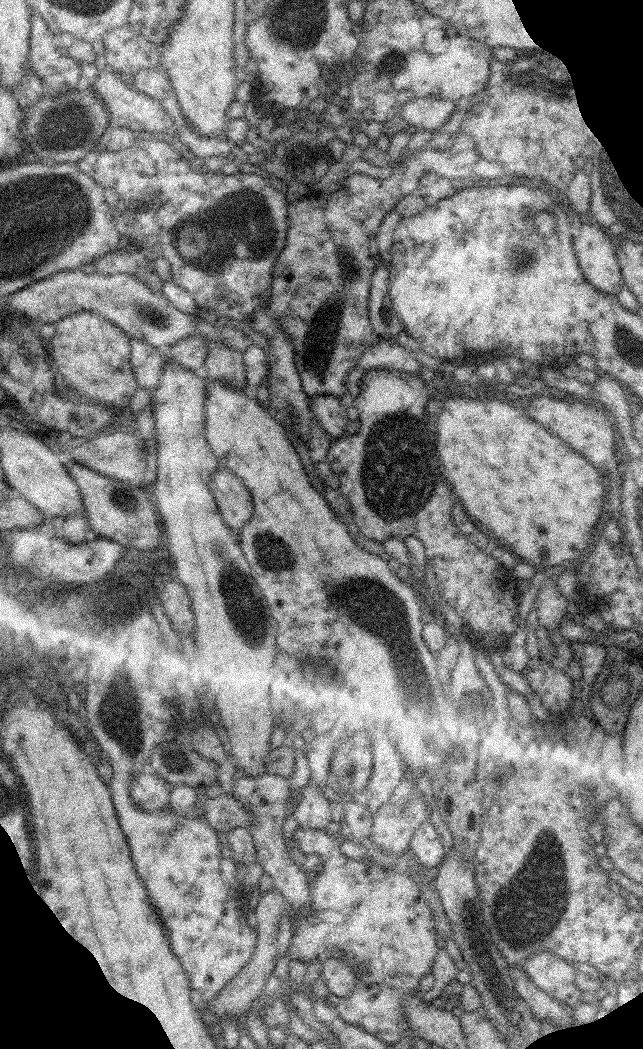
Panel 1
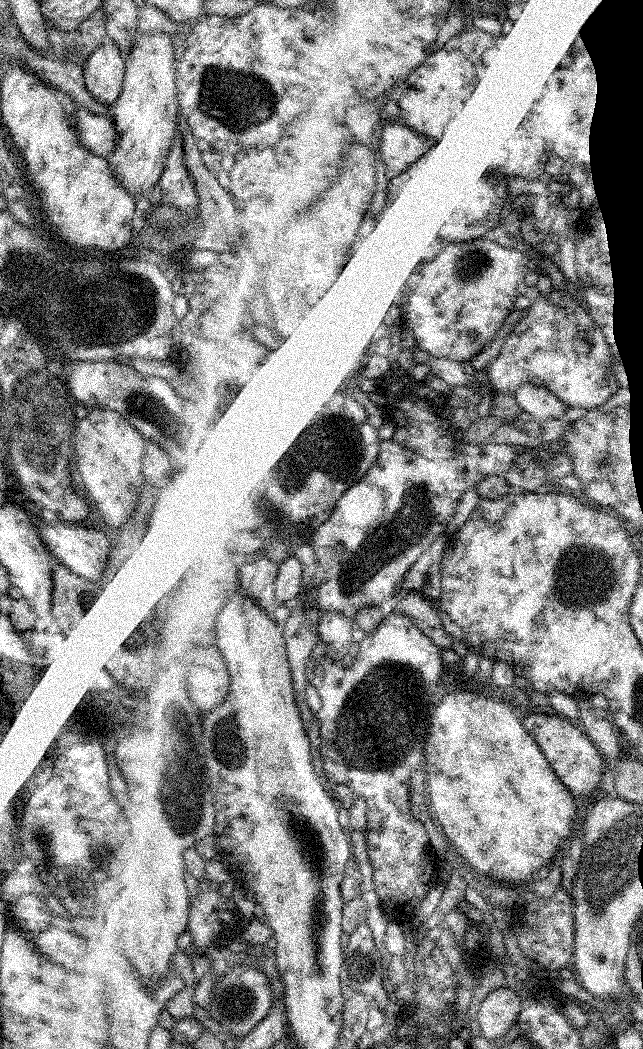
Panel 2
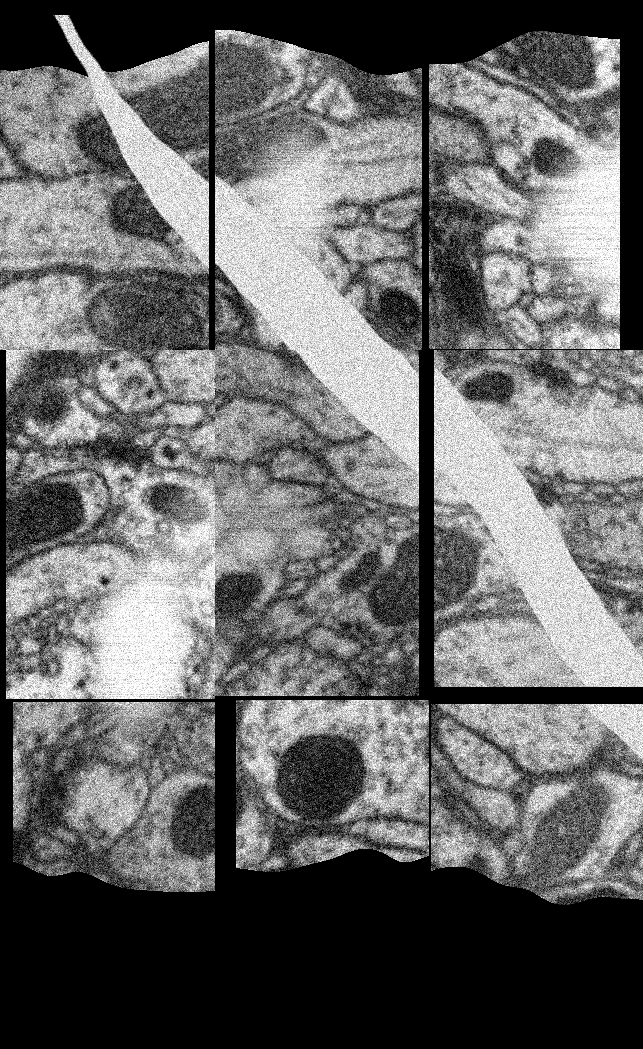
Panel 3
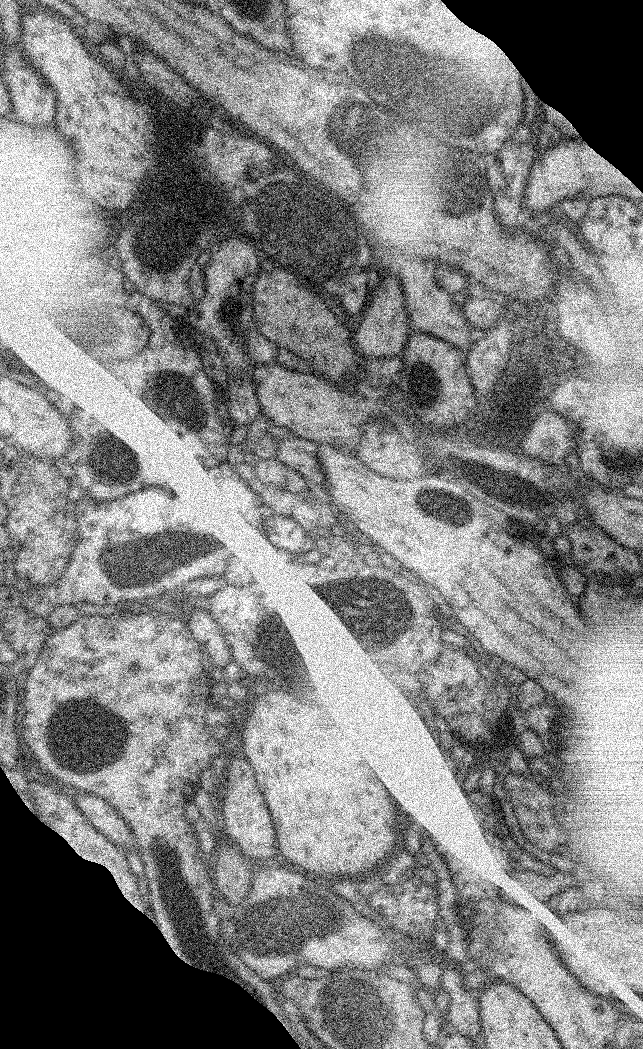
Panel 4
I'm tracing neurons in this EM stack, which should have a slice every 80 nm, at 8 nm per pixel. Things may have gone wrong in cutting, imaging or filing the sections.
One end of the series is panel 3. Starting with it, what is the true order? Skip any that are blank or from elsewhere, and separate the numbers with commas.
3, 4, 2, 1

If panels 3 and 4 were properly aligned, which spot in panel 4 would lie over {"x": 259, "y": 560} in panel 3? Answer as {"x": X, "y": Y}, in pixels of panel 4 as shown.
{"x": 202, "y": 533}

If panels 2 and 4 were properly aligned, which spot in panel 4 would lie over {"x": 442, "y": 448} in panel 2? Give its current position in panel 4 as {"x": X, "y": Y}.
{"x": 51, "y": 554}

